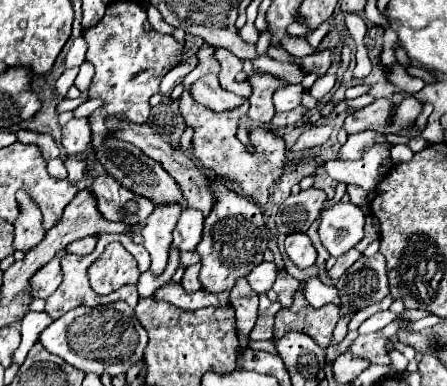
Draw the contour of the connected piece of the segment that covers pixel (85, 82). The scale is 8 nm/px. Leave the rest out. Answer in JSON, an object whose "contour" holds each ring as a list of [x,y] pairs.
{"contour":[[[87,61],[79,67],[79,73],[74,81],[74,85],[80,90],[80,92],[89,89],[94,73],[93,65]]]}

